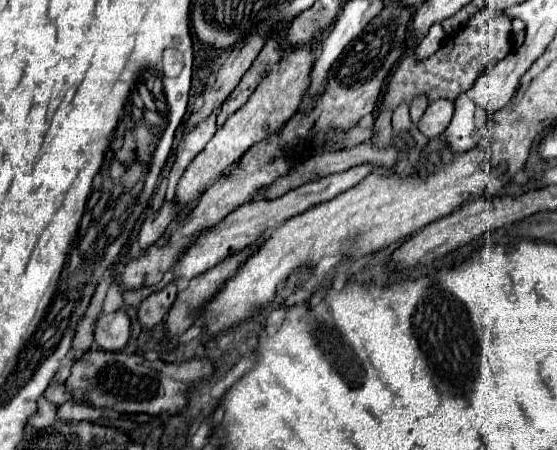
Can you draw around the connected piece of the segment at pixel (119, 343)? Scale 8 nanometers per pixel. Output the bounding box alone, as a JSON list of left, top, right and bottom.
[94,309,130,351]

